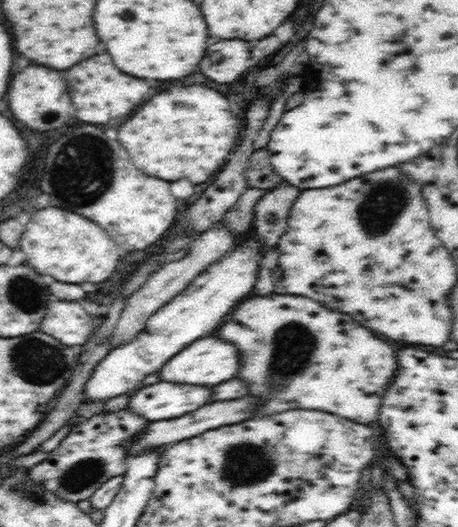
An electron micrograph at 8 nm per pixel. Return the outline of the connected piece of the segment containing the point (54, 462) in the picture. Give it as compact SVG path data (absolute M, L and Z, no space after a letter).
M129 409L116 413L99 413L70 429L47 458L26 470L28 480L60 496L60 500L84 501L111 477L123 475L126 471L127 447L150 423Z

